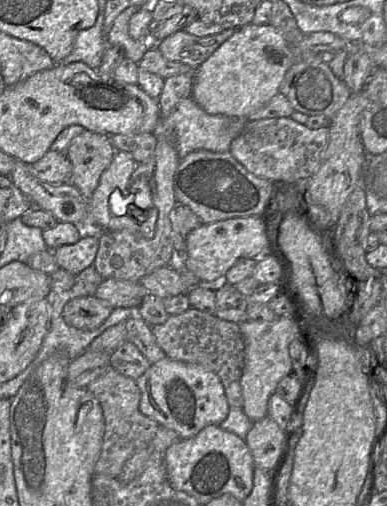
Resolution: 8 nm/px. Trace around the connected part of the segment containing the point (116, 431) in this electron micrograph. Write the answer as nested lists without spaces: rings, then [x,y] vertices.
[[[112,367],[90,383],[87,389],[99,401],[105,422],[102,448],[94,468],[95,475],[117,478],[126,460],[136,451],[150,445],[159,424],[140,412],[141,393],[136,381]]]

